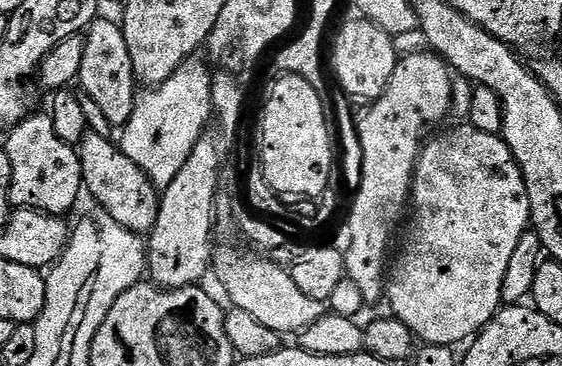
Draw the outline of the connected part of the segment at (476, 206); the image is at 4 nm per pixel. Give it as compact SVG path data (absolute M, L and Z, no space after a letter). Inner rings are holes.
M470 127L464 129L451 129L440 137L435 137L431 142L424 144L419 150L419 161L415 164L415 178L411 180L411 195L409 198L409 217L411 213L411 226L407 229L407 238L403 241L403 250L399 258L394 261L389 269L389 276L385 281L385 301L391 304L390 312L395 320L405 323L405 327L411 329L420 342L428 345L458 346L458 341L466 342L474 338L480 329L484 329L491 318L499 312L503 296L501 295L501 283L505 279L505 270L509 268L509 259L516 249L521 235L528 232L531 223L531 208L529 207L529 195L525 191L525 179L519 170L519 164L513 159L511 148L504 143L502 136L485 131L477 131Z

